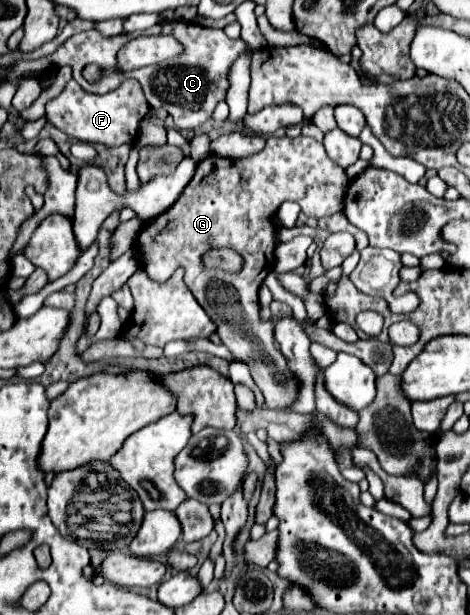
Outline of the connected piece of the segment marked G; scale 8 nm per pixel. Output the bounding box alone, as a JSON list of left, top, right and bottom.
[135,136,349,410]

